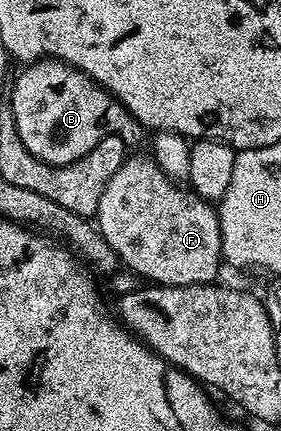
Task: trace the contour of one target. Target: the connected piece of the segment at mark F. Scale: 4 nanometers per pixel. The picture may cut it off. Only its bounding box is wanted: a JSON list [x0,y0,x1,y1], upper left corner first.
[95,153,222,287]

